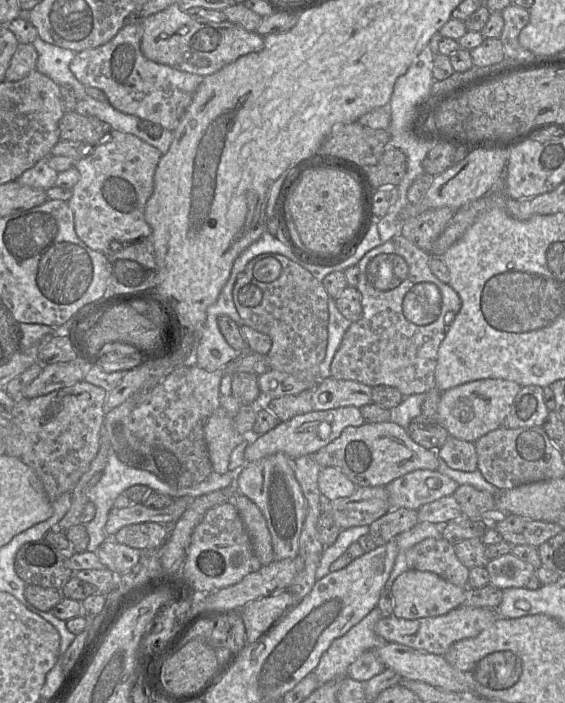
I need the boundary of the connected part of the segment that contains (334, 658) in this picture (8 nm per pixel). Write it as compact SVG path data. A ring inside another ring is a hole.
M374 607L360 622L330 644L314 669L319 686L348 676L348 667L363 652L388 643L375 632L376 623L383 617L379 607Z

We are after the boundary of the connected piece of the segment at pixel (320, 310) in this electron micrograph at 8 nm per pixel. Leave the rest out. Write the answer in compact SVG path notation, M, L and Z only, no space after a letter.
M264 253L252 259L238 274L233 299L243 324L271 338L271 349L265 355L269 370L285 372L308 382L309 390L312 391L320 383L320 365L328 345L329 295L322 281L285 256Z

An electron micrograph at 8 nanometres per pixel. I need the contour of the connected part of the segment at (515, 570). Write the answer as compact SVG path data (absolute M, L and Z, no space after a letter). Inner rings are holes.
M512 553L489 560L486 569L489 573L489 584L501 590L506 588L523 588L536 569Z

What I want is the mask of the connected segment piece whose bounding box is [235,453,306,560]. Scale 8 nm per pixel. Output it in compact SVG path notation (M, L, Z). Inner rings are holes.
M276 453L255 462L245 463L236 478L235 488L254 502L265 517L275 560L295 558L306 518L306 501L294 474L293 460L283 453Z

